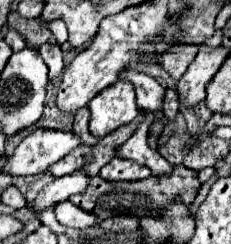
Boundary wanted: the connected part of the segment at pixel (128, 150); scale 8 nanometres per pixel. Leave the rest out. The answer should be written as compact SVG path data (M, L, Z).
M147 111L145 120L137 126L133 136L117 150L117 156L131 158L131 160L147 166L153 176L171 176L173 166L155 148L149 148L149 144L147 144L149 124L153 124L153 112Z

